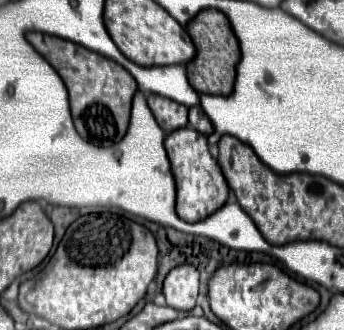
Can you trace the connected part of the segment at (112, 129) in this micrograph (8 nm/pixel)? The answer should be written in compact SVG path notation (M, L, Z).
M30 32L26 38L64 80L70 94L72 120L78 134L86 142L96 146L112 146L120 142L126 134L132 98L138 90L134 76L126 72L120 64L112 62L110 58L90 52L70 40L62 40L58 36L48 36L40 32Z

